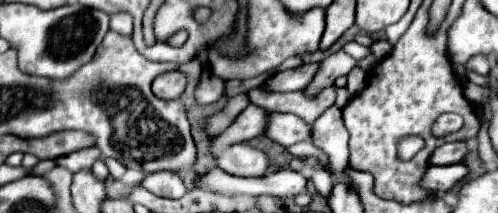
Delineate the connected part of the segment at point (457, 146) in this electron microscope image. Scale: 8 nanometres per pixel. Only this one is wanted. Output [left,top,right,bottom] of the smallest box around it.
[429,143,467,165]

